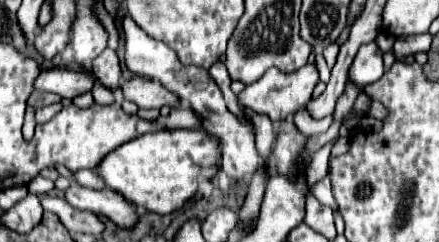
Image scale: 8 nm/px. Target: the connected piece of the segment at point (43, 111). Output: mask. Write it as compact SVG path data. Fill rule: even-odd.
M52 104L52 106L38 108L38 110L36 110L36 122L38 122L38 124L44 124L44 122L48 122L52 116L56 116L60 110L62 110L62 104Z

